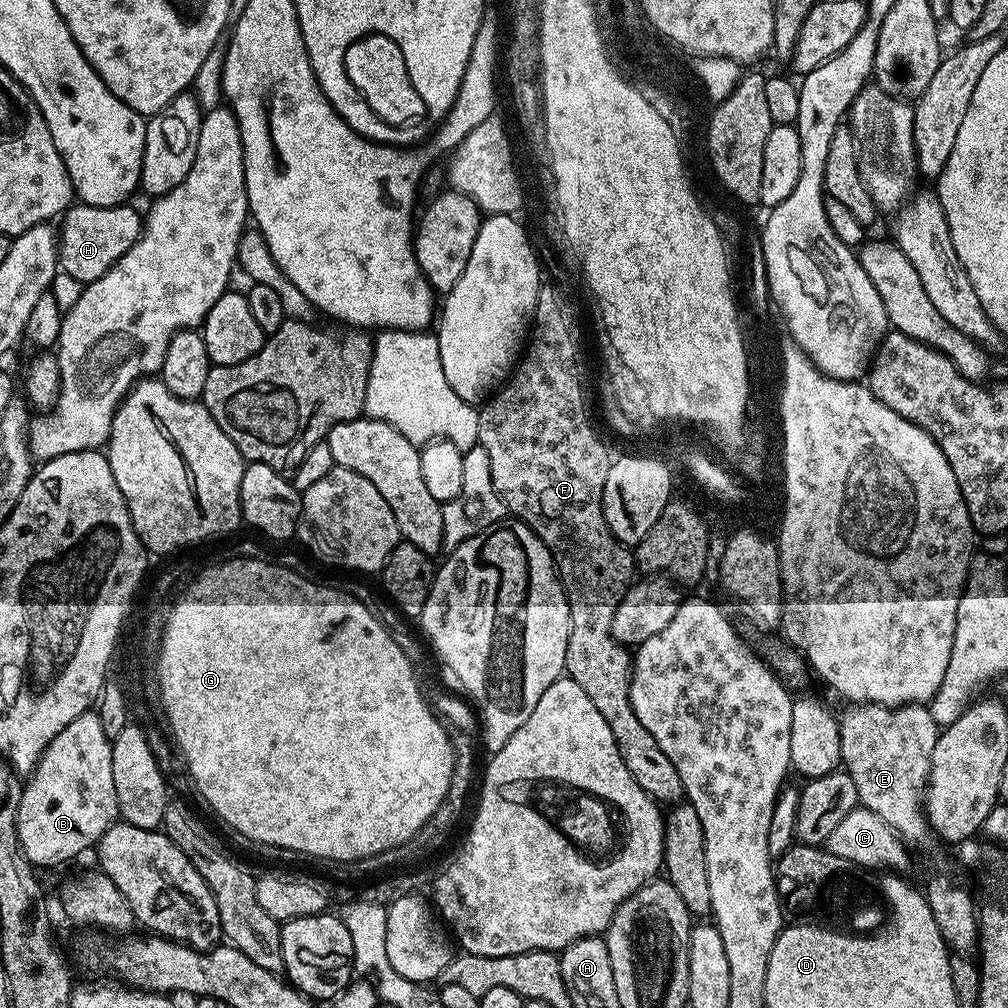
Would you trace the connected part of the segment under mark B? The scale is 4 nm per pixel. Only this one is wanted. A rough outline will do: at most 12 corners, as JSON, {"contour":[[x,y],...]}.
{"contour":[[99,711],[53,738],[20,790],[16,834],[56,866],[117,823]]}

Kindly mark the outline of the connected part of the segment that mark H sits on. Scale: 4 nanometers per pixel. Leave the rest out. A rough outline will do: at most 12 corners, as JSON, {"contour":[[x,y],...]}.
{"contour":[[73,203],[58,224],[58,268],[81,284],[138,242],[141,213]]}

